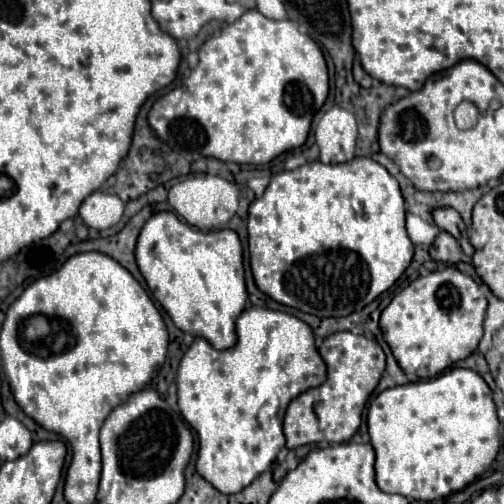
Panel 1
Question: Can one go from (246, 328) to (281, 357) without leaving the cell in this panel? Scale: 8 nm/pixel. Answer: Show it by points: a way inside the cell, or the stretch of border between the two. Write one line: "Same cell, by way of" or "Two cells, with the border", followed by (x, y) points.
Same cell, by way of (283, 317), (285, 351)

